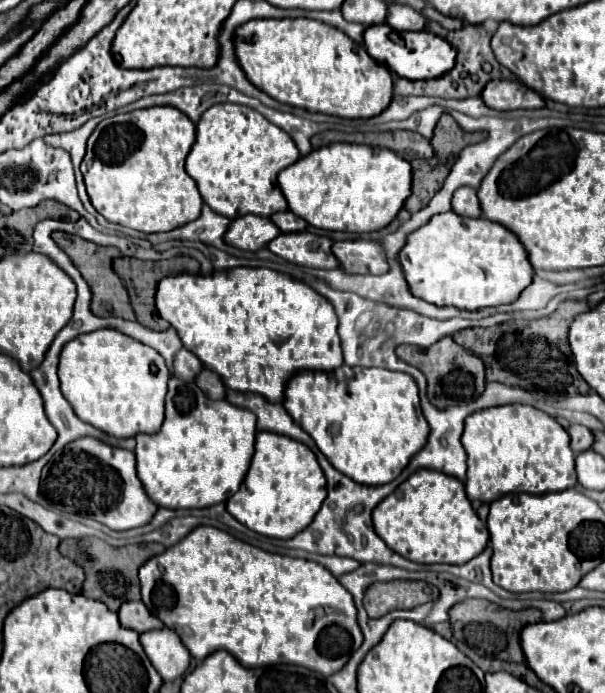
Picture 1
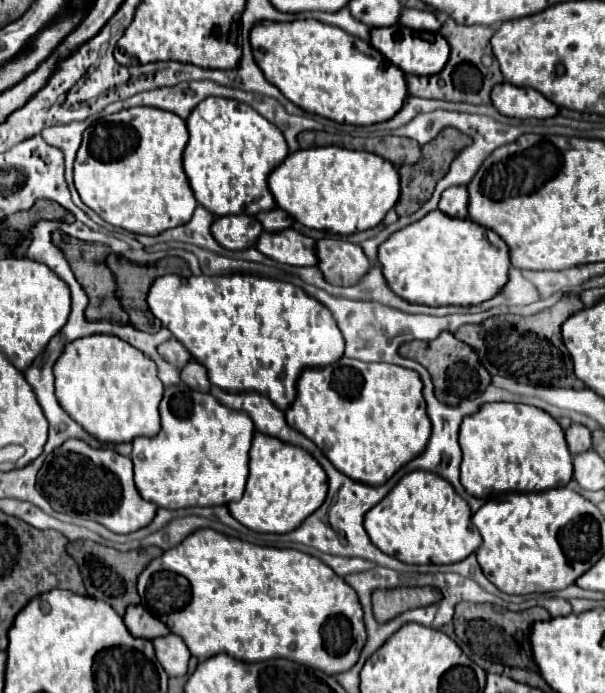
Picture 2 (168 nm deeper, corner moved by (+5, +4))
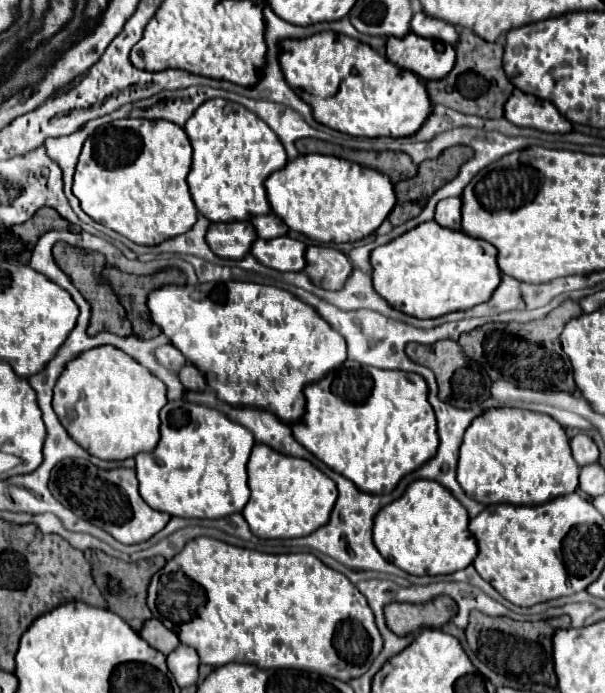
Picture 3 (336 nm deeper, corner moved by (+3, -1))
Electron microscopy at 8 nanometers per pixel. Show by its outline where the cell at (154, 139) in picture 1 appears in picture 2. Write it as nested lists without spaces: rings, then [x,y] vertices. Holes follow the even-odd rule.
[[[133,107],[113,115],[103,115],[83,133],[83,143],[75,159],[75,187],[81,201],[91,207],[103,221],[139,235],[159,235],[179,227],[193,217],[197,199],[183,171],[181,155],[187,145],[185,121],[169,111],[153,107]]]

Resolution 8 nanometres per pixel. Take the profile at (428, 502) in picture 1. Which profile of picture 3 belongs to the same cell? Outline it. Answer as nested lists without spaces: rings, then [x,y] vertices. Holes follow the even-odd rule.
[[[413,480],[399,500],[383,506],[375,516],[373,542],[385,560],[407,574],[453,574],[467,568],[477,556],[477,540],[467,524],[467,510],[447,488],[431,480]]]

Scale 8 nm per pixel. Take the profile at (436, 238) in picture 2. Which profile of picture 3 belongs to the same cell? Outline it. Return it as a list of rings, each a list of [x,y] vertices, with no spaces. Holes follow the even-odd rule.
[[[435,220],[419,224],[417,228],[401,234],[399,238],[383,244],[371,252],[373,286],[397,310],[415,318],[437,318],[457,310],[469,310],[491,298],[501,284],[501,270],[497,266],[497,250],[485,240],[471,238],[463,232],[439,226]]]

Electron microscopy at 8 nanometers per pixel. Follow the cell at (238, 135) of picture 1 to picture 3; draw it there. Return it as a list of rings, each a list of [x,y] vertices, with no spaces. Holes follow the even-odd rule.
[[[215,98],[199,106],[199,110],[193,112],[193,116],[187,120],[183,128],[193,146],[193,164],[187,176],[187,184],[197,210],[205,218],[209,218],[211,222],[235,222],[235,220],[247,222],[253,220],[255,216],[271,212],[263,184],[269,174],[281,170],[287,164],[287,152],[281,140],[273,134],[273,130],[263,120],[259,120],[251,110],[247,110],[241,104]]]

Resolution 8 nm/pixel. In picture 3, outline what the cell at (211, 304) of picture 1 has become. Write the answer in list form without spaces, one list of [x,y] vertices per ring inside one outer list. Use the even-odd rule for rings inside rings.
[[[235,280],[195,286],[167,284],[149,294],[147,306],[153,322],[161,326],[171,344],[175,344],[175,348],[179,348],[181,354],[201,370],[207,384],[223,402],[231,406],[259,406],[261,410],[271,410],[287,424],[297,422],[305,414],[303,386],[323,378],[331,368],[343,364],[347,358],[343,336],[319,318],[315,308],[275,286]]]

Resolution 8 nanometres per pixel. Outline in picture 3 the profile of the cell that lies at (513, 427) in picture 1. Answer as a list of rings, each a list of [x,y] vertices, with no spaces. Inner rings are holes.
[[[489,408],[465,432],[457,482],[465,494],[489,504],[543,504],[577,488],[579,464],[571,456],[569,438],[561,424],[539,412],[521,408]]]

